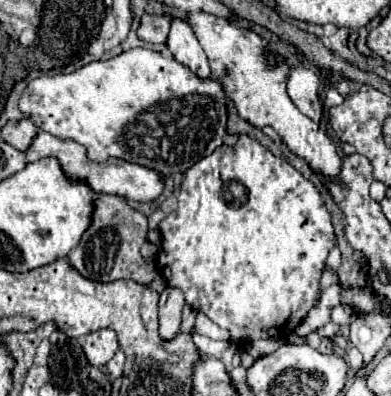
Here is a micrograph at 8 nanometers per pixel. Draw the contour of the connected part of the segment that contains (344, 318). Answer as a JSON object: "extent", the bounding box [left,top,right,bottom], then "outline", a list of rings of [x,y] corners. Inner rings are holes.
{"extent":[330,304,358,326],"outline":[[[338,304],[338,308],[332,308],[330,312],[330,320],[338,326],[350,326],[356,320],[358,312],[354,312],[354,308],[346,308],[346,304]]]}

